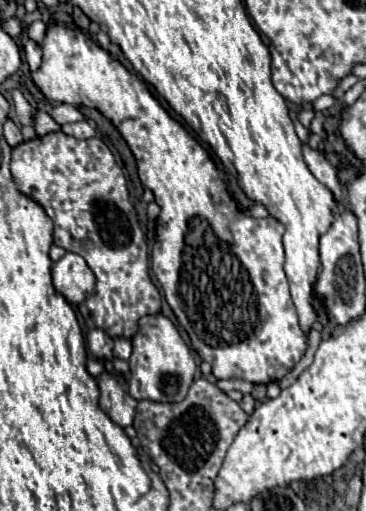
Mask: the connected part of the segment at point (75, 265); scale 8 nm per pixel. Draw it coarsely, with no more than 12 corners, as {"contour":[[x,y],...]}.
{"contour":[[77,253],[53,265],[53,285],[69,301],[85,301],[95,275]]}

